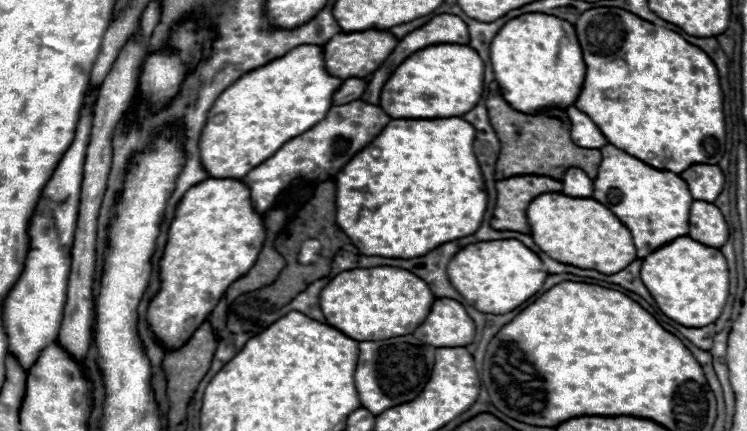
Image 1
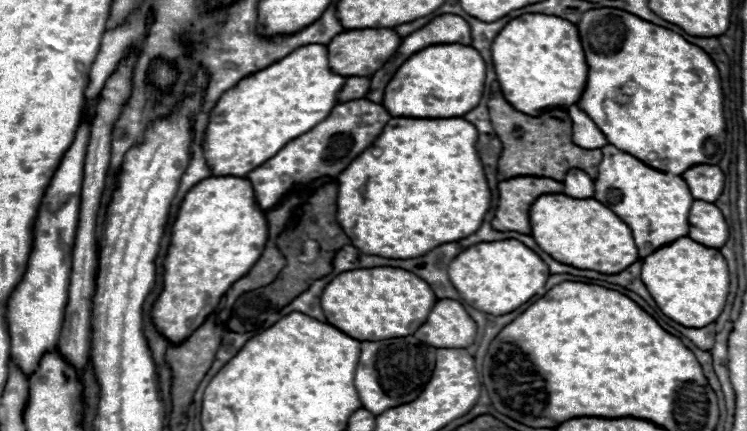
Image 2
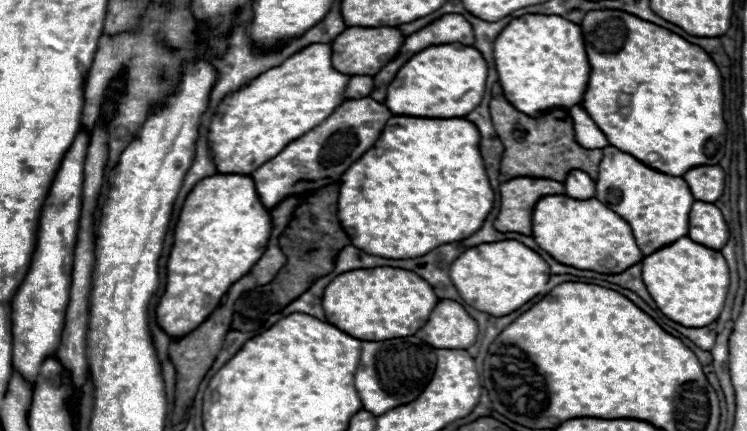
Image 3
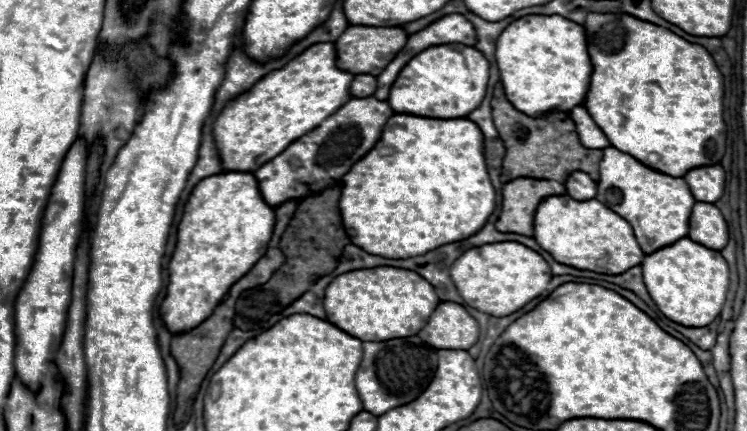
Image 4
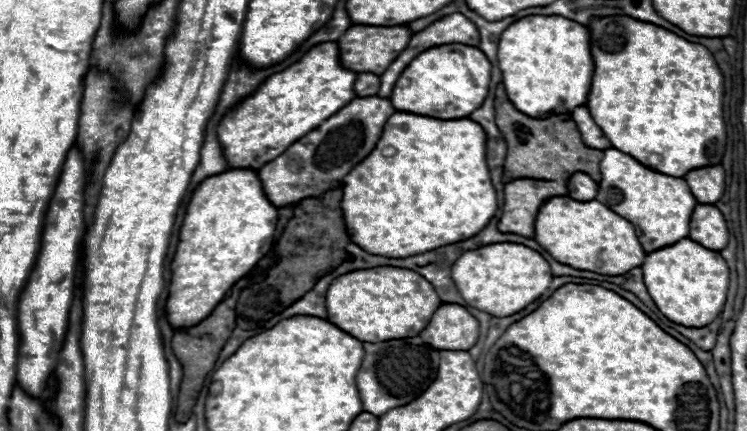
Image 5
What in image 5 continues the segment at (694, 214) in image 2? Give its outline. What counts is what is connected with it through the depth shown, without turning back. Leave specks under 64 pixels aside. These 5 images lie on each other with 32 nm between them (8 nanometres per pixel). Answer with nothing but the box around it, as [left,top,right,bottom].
[690,204,728,250]

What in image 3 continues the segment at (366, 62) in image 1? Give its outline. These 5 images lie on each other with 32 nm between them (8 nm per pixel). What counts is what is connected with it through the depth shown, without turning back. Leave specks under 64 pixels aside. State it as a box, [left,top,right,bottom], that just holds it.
[332,26,406,76]

